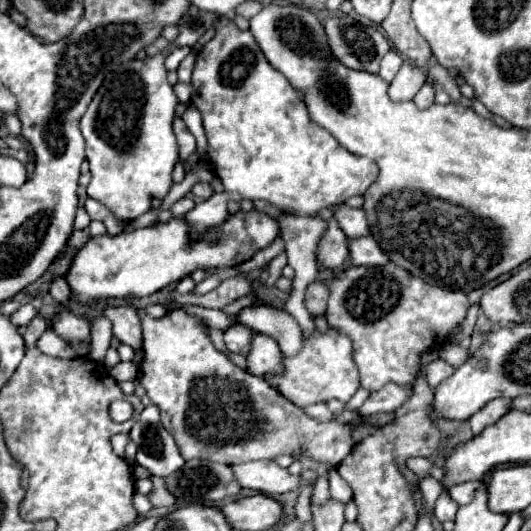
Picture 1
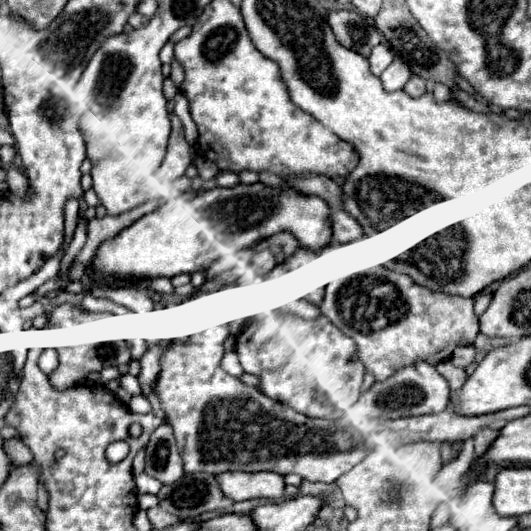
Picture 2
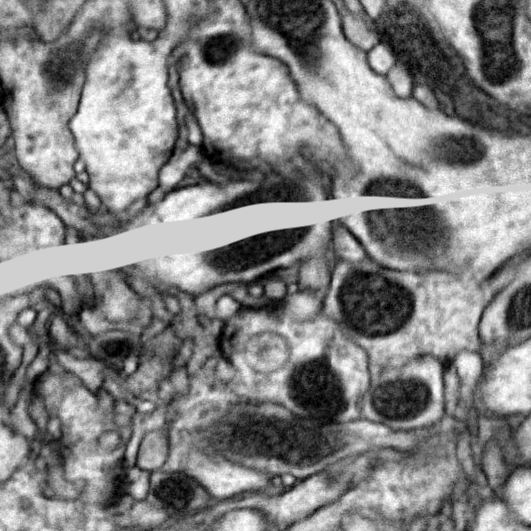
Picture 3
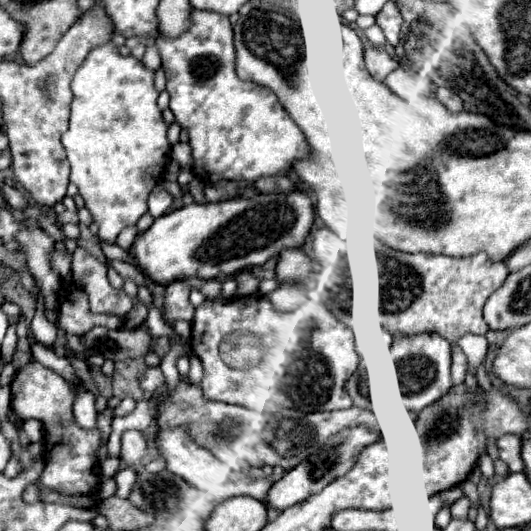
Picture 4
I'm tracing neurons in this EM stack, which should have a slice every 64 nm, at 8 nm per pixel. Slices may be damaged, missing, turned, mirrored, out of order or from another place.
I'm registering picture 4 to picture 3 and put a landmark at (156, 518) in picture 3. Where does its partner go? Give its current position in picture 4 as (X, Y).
(144, 518)

